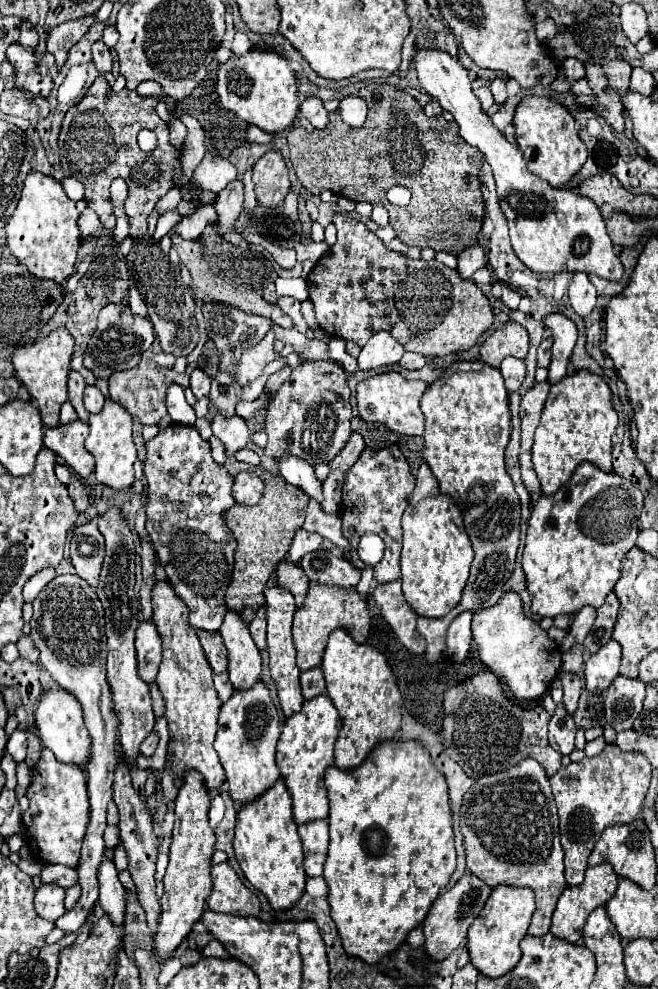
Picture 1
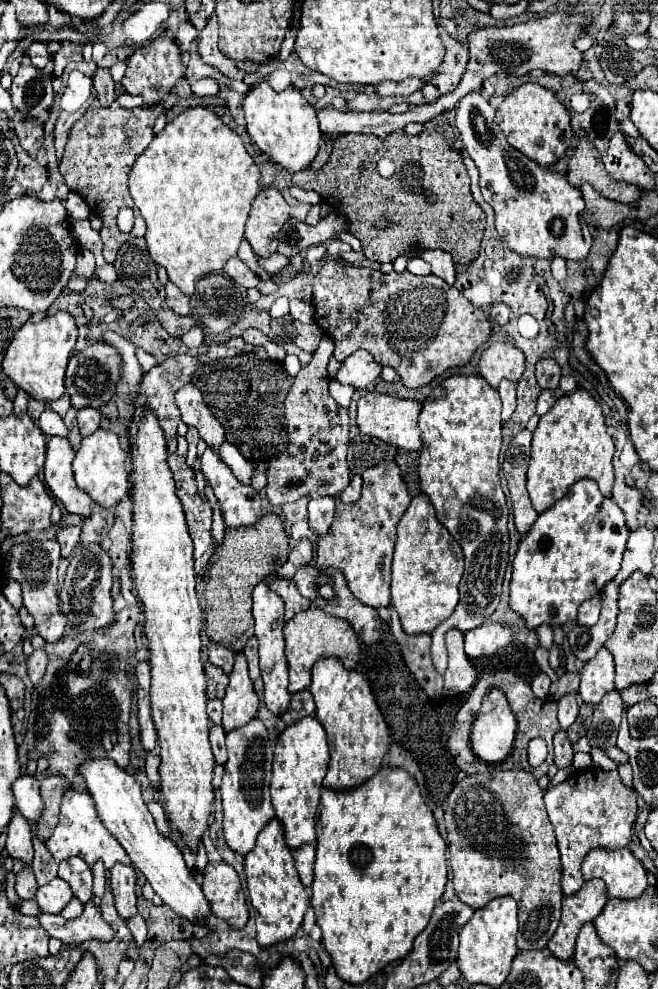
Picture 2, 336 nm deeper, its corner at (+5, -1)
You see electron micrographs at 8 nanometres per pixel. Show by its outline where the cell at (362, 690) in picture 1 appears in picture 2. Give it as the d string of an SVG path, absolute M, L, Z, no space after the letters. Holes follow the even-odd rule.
M327 657L315 663L309 691L313 693L317 705L315 717L327 733L331 751L329 771L323 779L323 787L333 791L359 787L383 767L383 757L389 751L389 729L375 703L369 681L357 671L347 671L339 659Z

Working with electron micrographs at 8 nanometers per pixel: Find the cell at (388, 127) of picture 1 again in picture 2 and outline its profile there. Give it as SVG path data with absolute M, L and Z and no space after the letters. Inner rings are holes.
M439 115L433 121L425 123L423 131L415 137L405 135L405 131L395 131L387 139L359 133L341 135L333 141L333 153L319 171L303 169L299 173L293 173L291 183L307 191L317 191L323 201L331 203L333 211L341 213L347 219L349 233L361 241L365 257L371 261L395 261L401 247L413 247L417 251L443 249L453 255L455 263L471 263L479 257L479 245L485 231L485 213L471 197L469 175L459 151L453 149L453 133L445 115ZM379 217L399 217L399 225L393 225L385 231L377 229L371 225L371 221Z

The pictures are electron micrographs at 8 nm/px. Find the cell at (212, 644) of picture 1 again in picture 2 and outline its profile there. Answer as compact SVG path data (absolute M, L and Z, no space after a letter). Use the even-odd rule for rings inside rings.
M205 659L205 675L207 675L207 699L221 699L227 689L227 675L215 667L209 659Z

